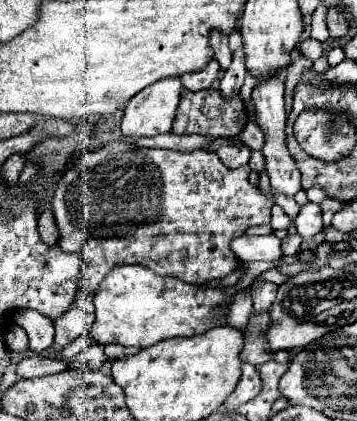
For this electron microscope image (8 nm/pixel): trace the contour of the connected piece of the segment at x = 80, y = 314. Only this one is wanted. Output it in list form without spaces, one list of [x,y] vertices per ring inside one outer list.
[[[72,303],[64,317],[54,321],[54,345],[58,349],[66,347],[80,335],[88,333],[94,325],[94,303]]]

